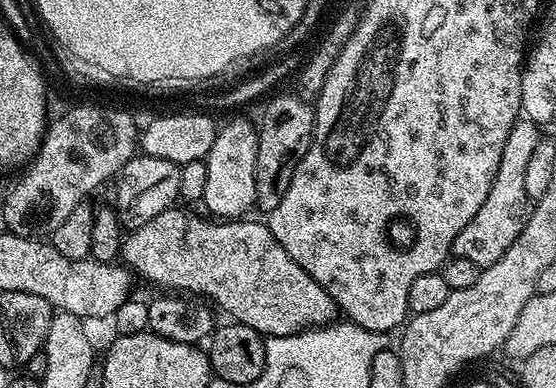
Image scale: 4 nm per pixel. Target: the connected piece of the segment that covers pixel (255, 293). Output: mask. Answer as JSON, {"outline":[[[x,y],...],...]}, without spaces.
{"outline":[[[171,207],[160,211],[160,215],[156,215],[156,219],[148,219],[148,223],[144,223],[144,227],[133,230],[125,238],[120,257],[131,274],[138,276],[139,273],[144,280],[151,281],[154,285],[164,285],[168,288],[165,290],[168,291],[181,291],[186,295],[197,295],[199,298],[213,303],[219,310],[222,308],[227,313],[227,318],[239,321],[242,325],[250,325],[257,333],[261,333],[265,338],[303,333],[306,329],[329,325],[337,318],[334,316],[339,316],[340,310],[332,299],[332,295],[328,295],[328,291],[324,291],[324,287],[320,287],[320,283],[316,283],[316,279],[312,279],[312,275],[308,275],[308,271],[304,271],[304,267],[300,267],[300,263],[296,263],[296,259],[292,259],[292,255],[288,255],[288,251],[284,251],[284,247],[280,247],[276,235],[272,235],[269,224],[262,222],[261,225],[258,221],[250,221],[251,219],[230,219],[225,223],[209,225],[205,221],[205,219],[207,220],[205,216],[202,216],[203,218],[197,217],[194,213],[185,213],[184,210],[178,208]]]}

